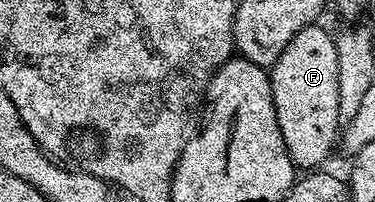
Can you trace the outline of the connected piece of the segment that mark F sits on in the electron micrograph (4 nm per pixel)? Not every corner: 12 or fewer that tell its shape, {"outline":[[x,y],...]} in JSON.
{"outline":[[305,26],[269,71],[295,167],[340,138],[334,34]]}

